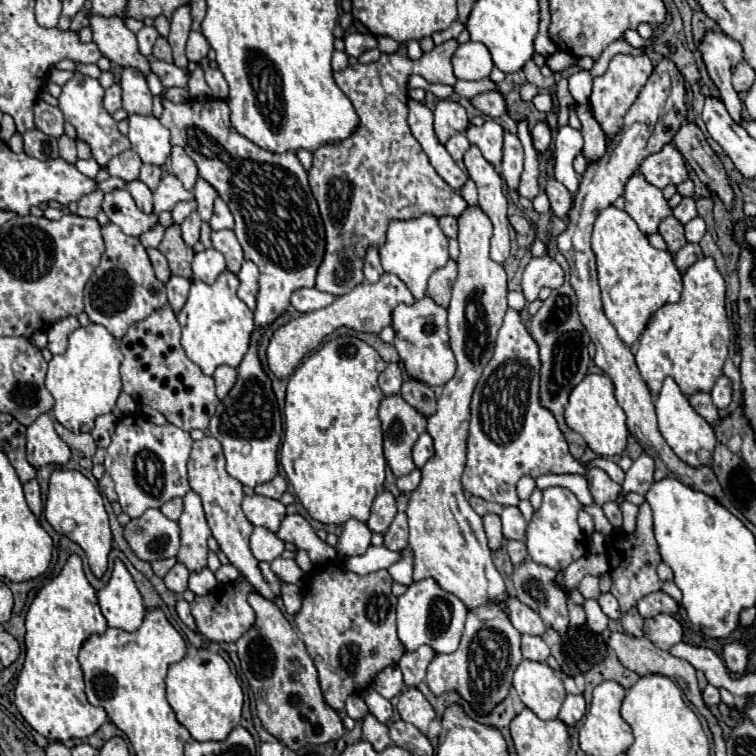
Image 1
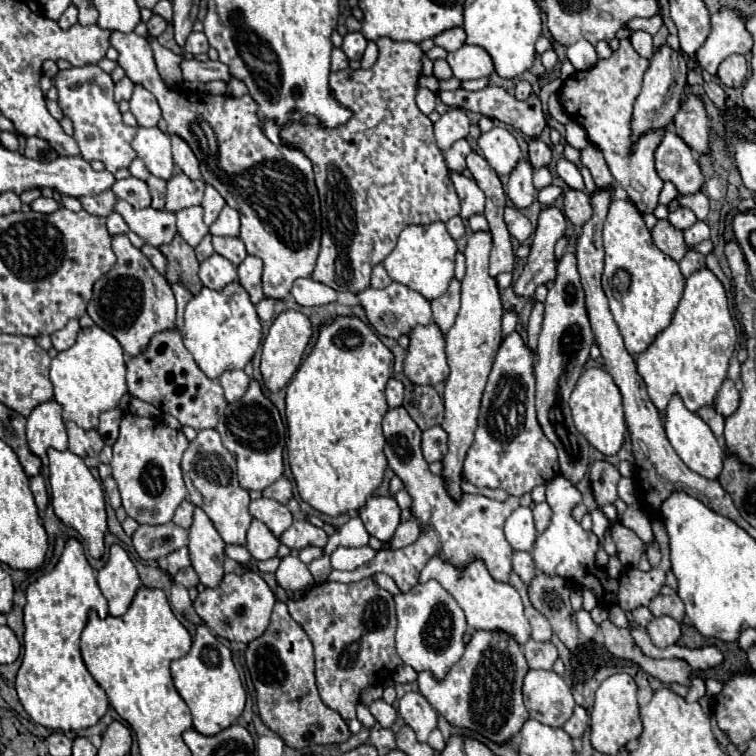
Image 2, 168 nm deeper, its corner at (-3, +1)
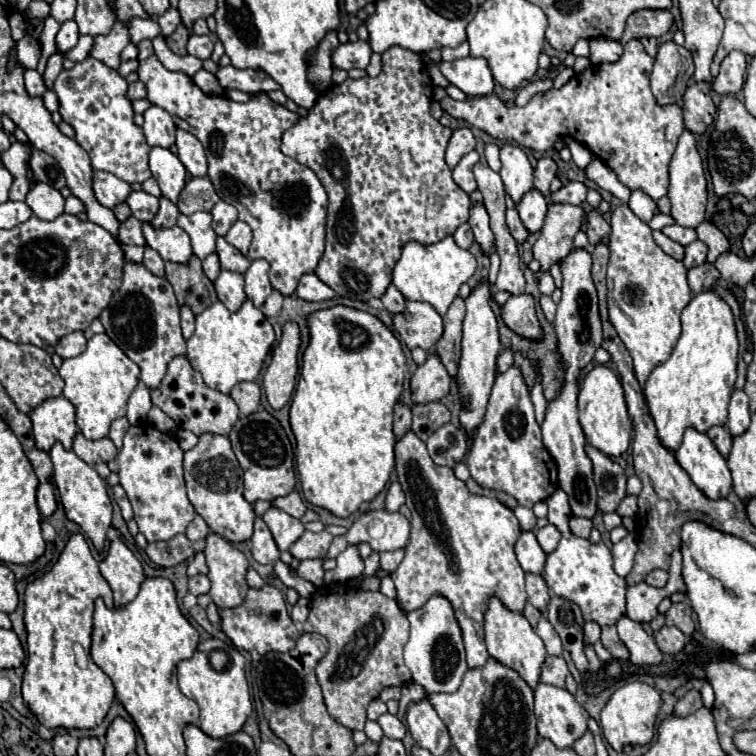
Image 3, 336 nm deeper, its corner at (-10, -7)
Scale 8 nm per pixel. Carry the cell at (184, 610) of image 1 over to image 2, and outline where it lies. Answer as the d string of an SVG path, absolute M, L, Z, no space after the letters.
M197 624L197 634L191 650L183 658L171 662L171 676L179 696L185 700L193 714L193 728L199 734L215 736L235 724L241 716L247 694L235 670L231 652L217 640L217 636L205 624Z

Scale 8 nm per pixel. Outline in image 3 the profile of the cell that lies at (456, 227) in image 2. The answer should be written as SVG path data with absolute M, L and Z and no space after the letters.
M462 224L456 232L454 232L454 240L460 248L470 248L474 244L474 236L472 236L472 228L468 224Z

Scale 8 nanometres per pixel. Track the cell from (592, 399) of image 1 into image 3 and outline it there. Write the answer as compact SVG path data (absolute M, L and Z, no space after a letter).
M604 364L594 366L582 380L578 392L578 412L586 442L608 456L620 456L628 450L632 438L632 420L626 410L624 390L618 376Z

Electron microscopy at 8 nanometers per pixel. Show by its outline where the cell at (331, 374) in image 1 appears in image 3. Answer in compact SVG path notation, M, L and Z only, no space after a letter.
M338 304L308 314L306 322L310 342L302 354L300 378L290 406L290 426L296 438L296 466L306 500L312 506L326 508L346 518L356 512L360 504L370 502L384 490L394 468L396 438L392 434L392 420L394 406L402 394L406 356L394 332L370 312Z

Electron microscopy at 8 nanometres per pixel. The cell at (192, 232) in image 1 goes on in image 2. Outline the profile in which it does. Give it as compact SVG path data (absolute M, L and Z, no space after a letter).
M191 206L185 210L179 210L177 214L177 230L183 236L183 240L189 246L197 246L203 236L209 232L209 226L203 222L203 210L201 206Z

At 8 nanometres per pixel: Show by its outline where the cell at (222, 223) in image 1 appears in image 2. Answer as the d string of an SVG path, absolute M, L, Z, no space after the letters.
M223 206L217 220L211 224L211 234L215 236L237 236L239 234L239 212L231 206Z

